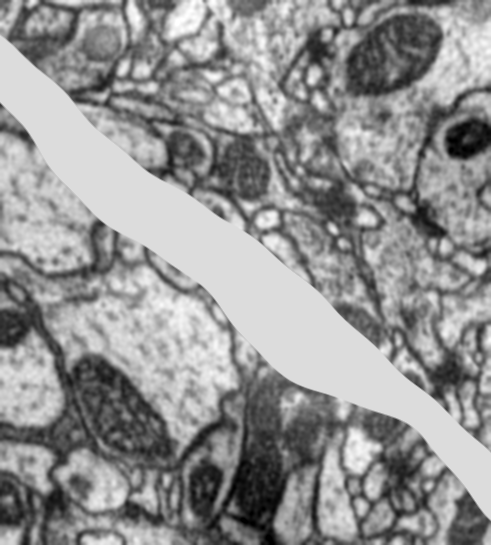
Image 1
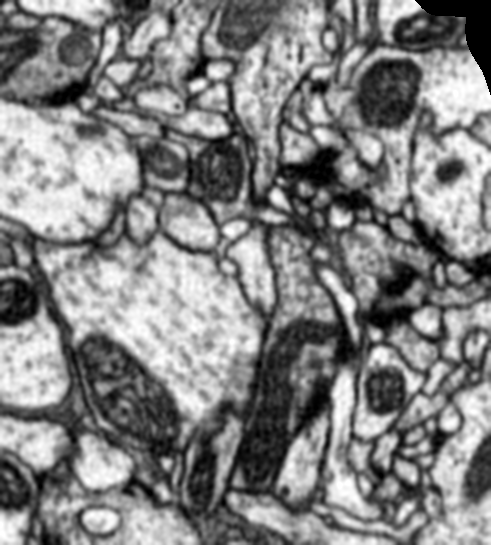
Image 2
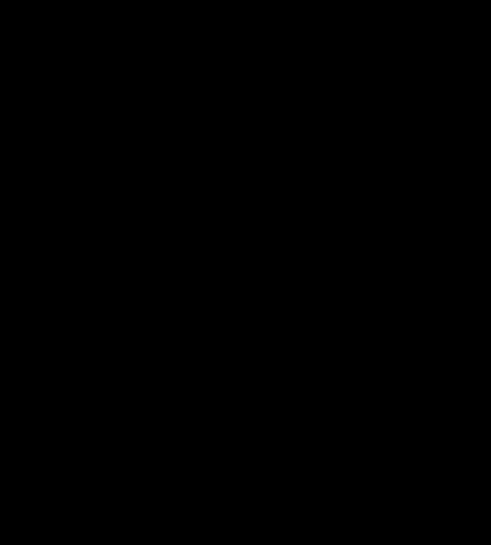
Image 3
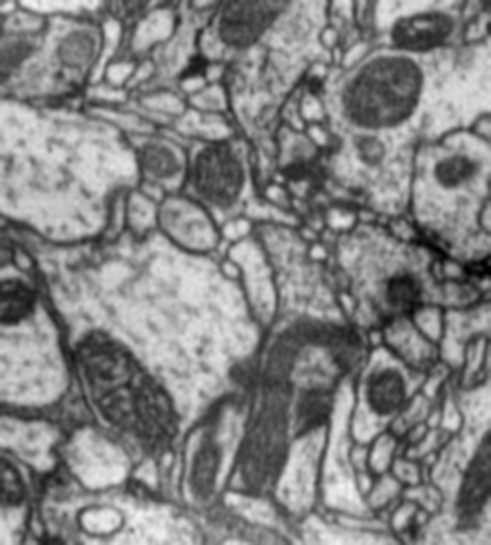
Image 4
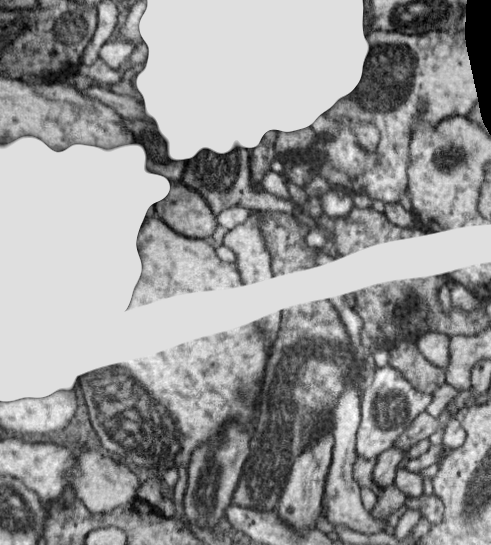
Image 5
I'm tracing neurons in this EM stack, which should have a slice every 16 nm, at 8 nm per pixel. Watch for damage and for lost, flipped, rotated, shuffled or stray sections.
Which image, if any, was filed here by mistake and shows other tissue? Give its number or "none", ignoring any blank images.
none

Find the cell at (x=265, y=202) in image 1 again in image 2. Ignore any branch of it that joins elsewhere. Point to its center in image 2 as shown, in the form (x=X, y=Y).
(x=221, y=177)

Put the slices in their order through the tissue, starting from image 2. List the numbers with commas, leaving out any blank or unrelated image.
2, 5, 4, 1

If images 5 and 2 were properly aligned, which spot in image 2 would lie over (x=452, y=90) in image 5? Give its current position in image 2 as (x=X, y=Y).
(x=456, y=104)

